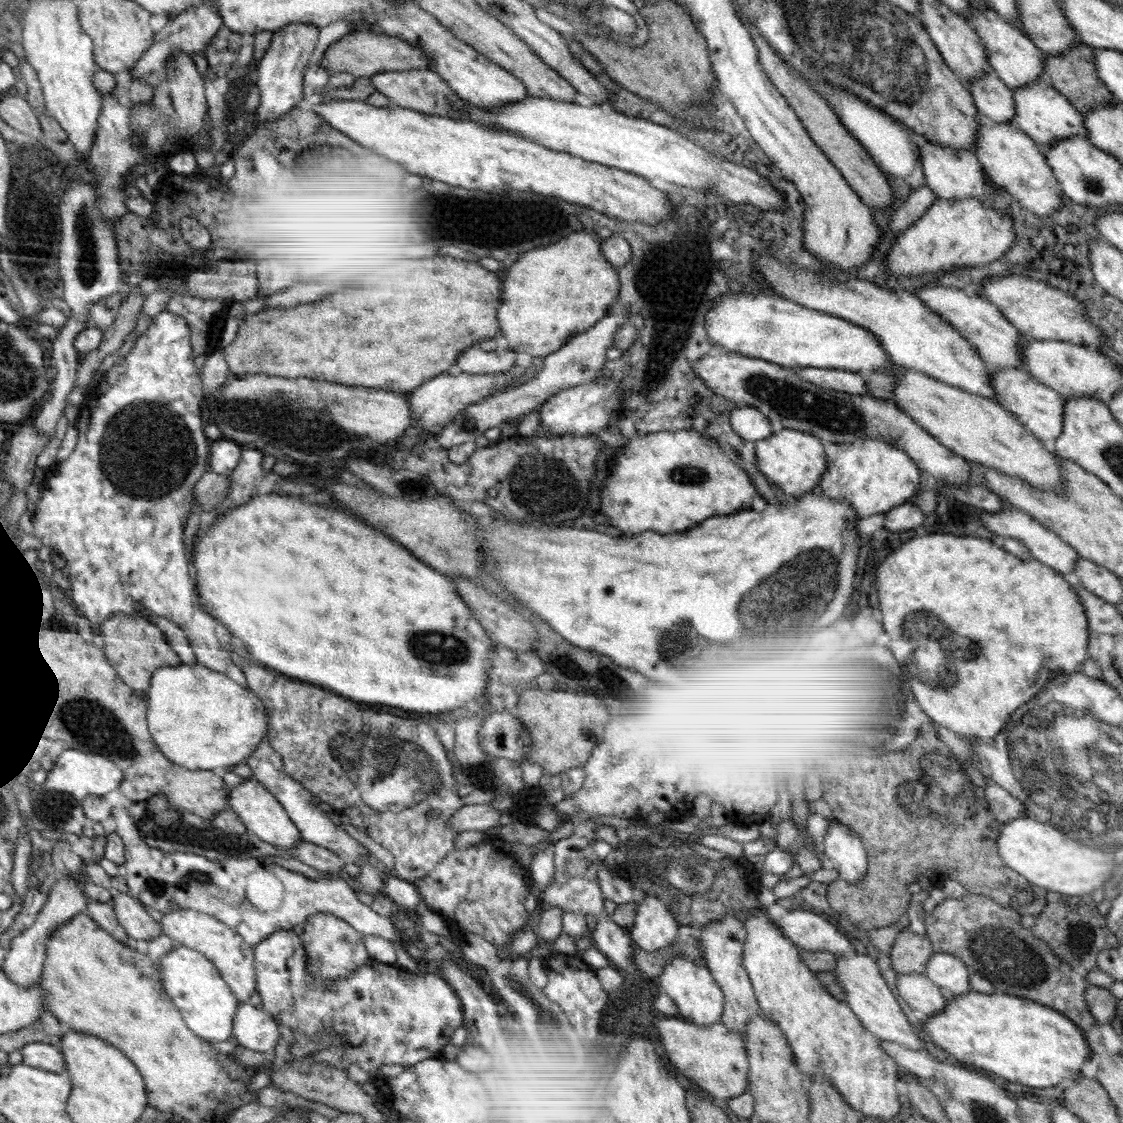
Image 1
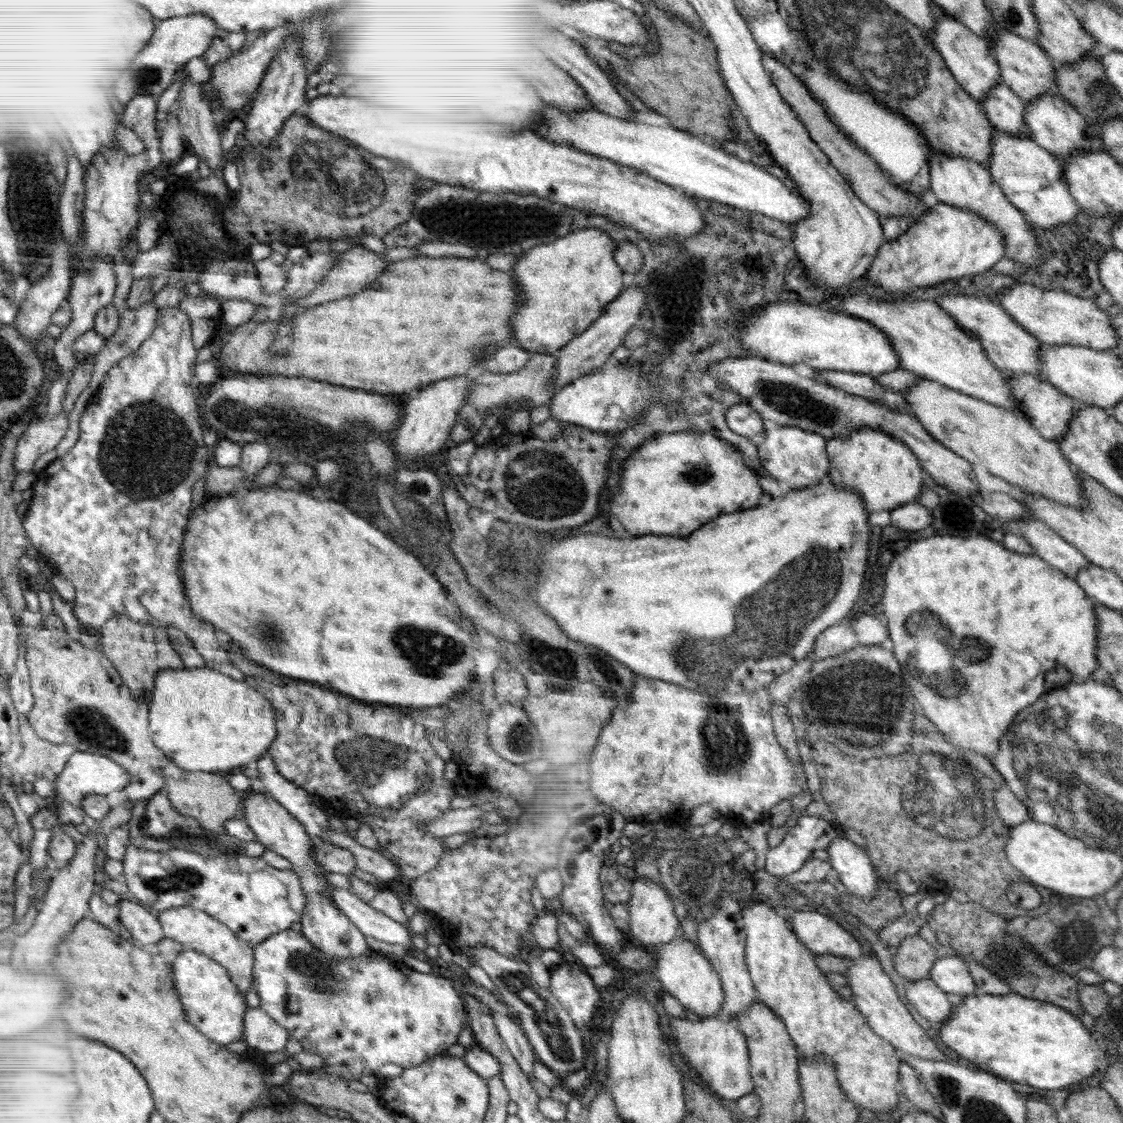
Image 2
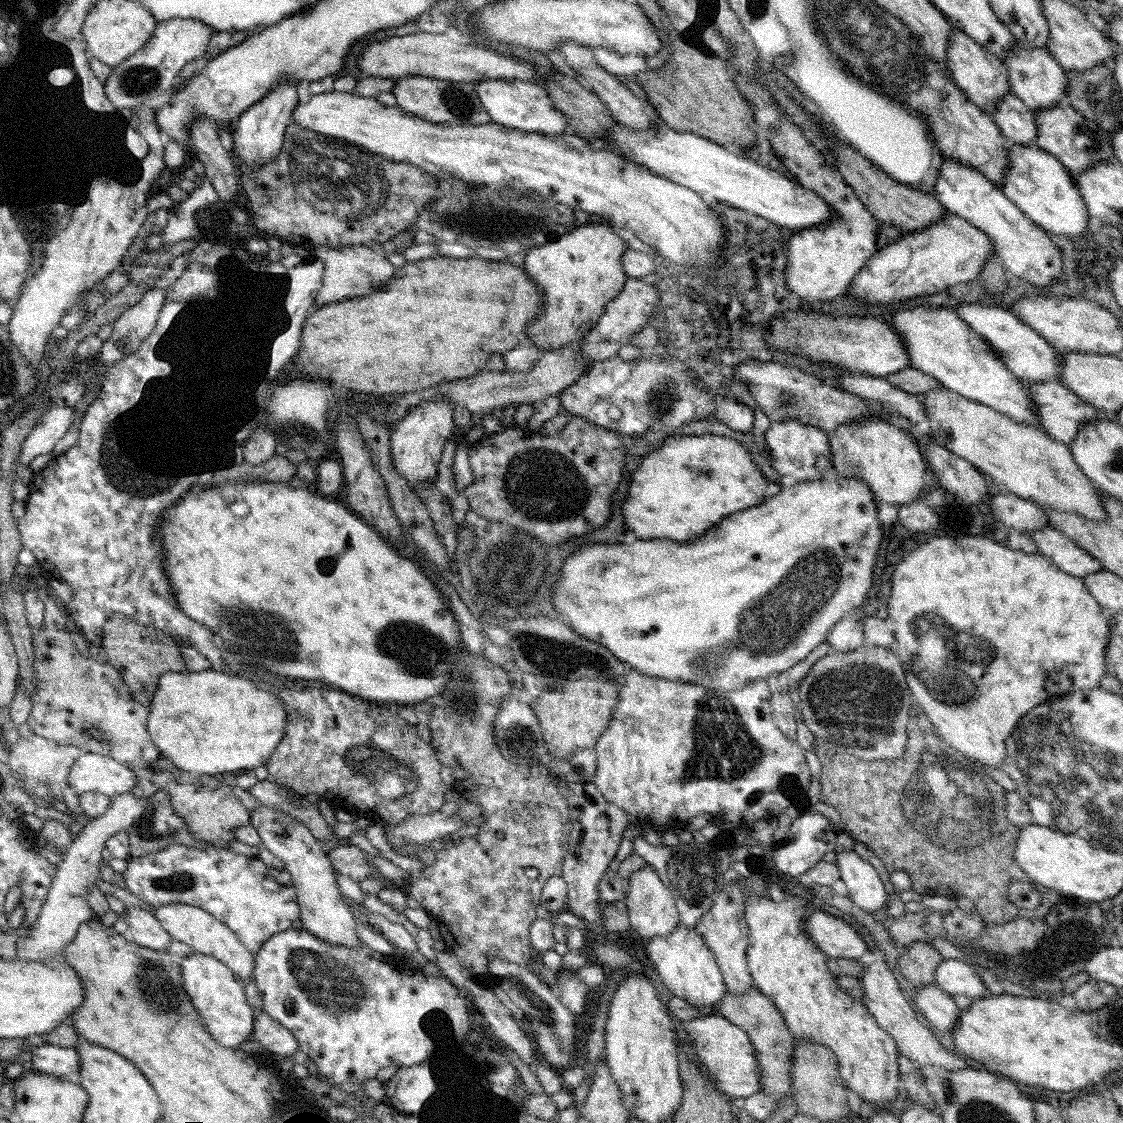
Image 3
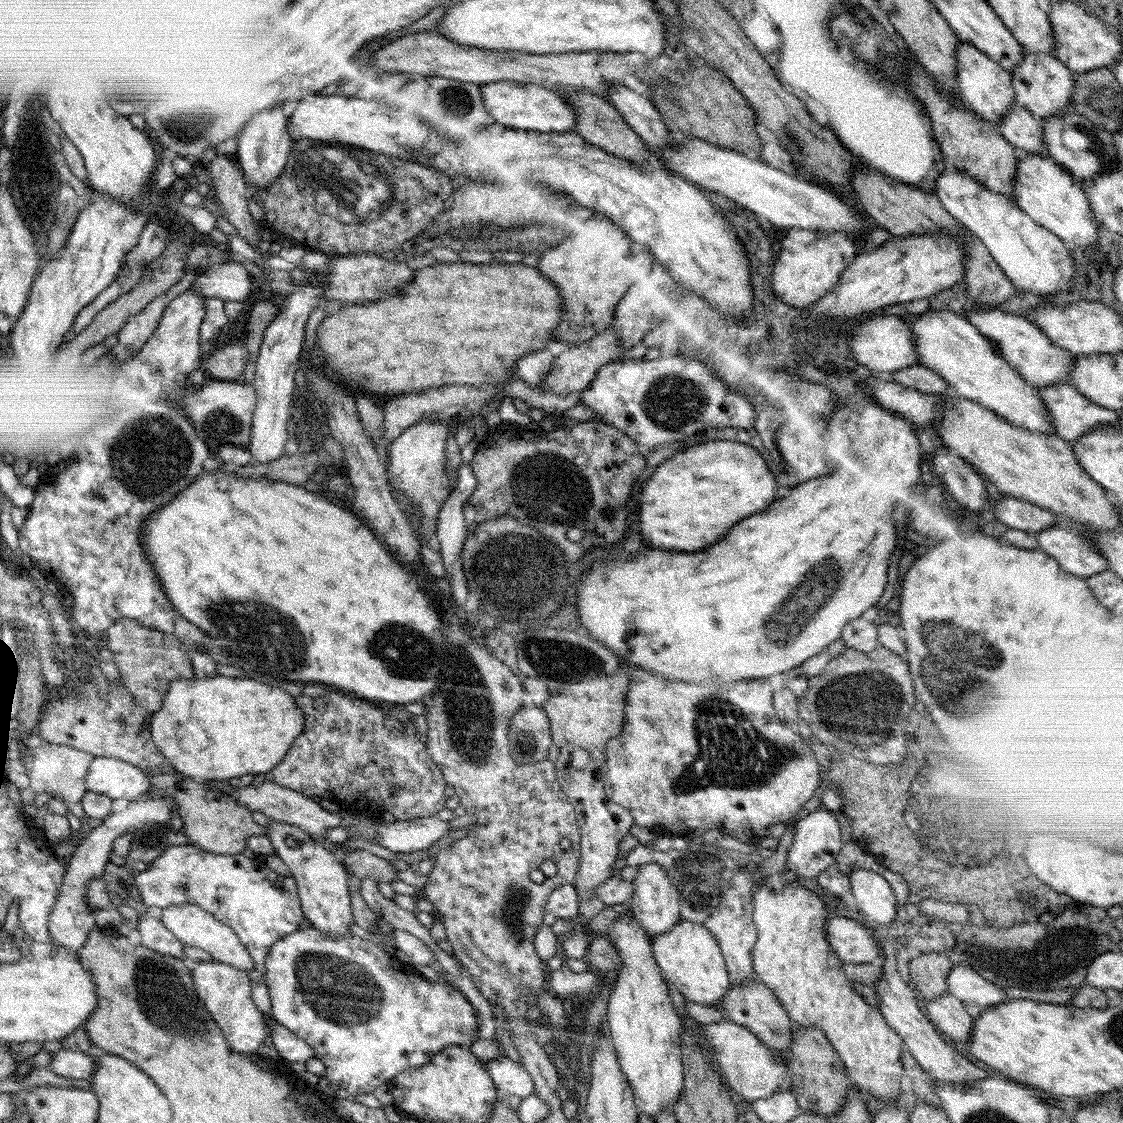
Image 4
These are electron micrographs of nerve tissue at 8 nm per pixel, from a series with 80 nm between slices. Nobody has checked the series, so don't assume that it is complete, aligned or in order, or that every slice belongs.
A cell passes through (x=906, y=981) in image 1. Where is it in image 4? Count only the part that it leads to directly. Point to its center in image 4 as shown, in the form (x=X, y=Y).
(x=950, y=1015)

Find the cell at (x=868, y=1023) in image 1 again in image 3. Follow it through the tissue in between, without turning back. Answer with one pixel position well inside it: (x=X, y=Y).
(x=885, y=1001)

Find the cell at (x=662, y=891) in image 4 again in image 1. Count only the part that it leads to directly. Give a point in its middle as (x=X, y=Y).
(x=655, y=928)

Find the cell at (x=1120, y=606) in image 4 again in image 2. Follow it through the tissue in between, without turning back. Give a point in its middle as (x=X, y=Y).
(x=1102, y=585)

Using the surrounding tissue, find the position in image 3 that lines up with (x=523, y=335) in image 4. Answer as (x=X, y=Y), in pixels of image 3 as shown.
(x=518, y=331)

